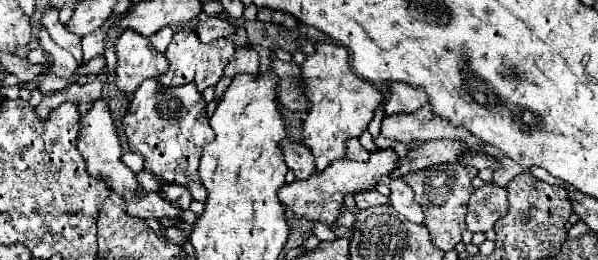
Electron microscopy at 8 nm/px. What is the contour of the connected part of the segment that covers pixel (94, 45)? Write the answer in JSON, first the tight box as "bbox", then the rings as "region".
{"bbox":[80,24,108,66],"region":[[[108,24],[100,26],[96,32],[92,32],[90,36],[82,38],[82,52],[84,52],[84,60],[80,66],[86,66],[92,58],[102,56],[106,52],[106,38],[108,38]]]}

